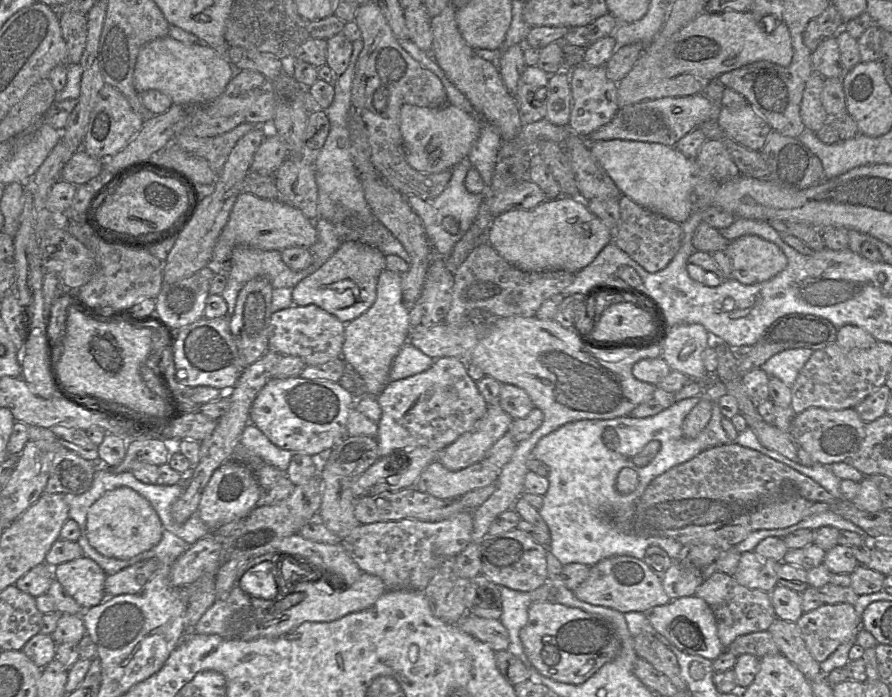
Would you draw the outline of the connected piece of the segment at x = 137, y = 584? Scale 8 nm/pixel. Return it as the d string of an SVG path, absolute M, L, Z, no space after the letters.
M151 558L107 575L104 583L105 598L141 592L158 567L159 560Z

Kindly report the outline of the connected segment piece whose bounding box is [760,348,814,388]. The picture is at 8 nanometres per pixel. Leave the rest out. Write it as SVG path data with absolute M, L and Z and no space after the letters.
M802 348L785 350L769 358L760 369L769 377L778 378L791 388L813 352L811 349Z

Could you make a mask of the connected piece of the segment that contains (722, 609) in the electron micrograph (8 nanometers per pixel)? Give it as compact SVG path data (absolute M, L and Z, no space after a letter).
M715 572L696 590L695 594L711 608L717 623L718 637L727 648L737 637L753 632L767 631L777 618L770 593L740 585L733 576Z

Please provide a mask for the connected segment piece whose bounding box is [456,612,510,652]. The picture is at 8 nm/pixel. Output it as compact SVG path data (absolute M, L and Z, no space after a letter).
M467 612L456 625L466 634L489 645L495 652L508 649L509 633L499 620L480 618Z

